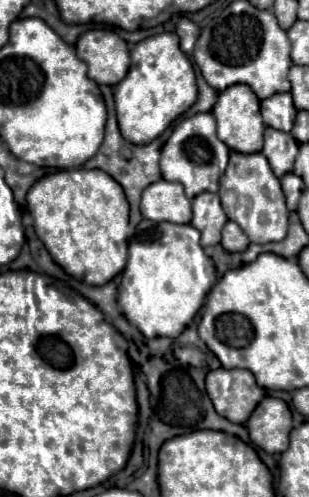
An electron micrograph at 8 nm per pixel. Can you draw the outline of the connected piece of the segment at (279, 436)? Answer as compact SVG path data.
M269 396L259 402L259 408L255 408L247 422L251 442L267 454L281 454L287 450L291 428L293 424L287 404Z

